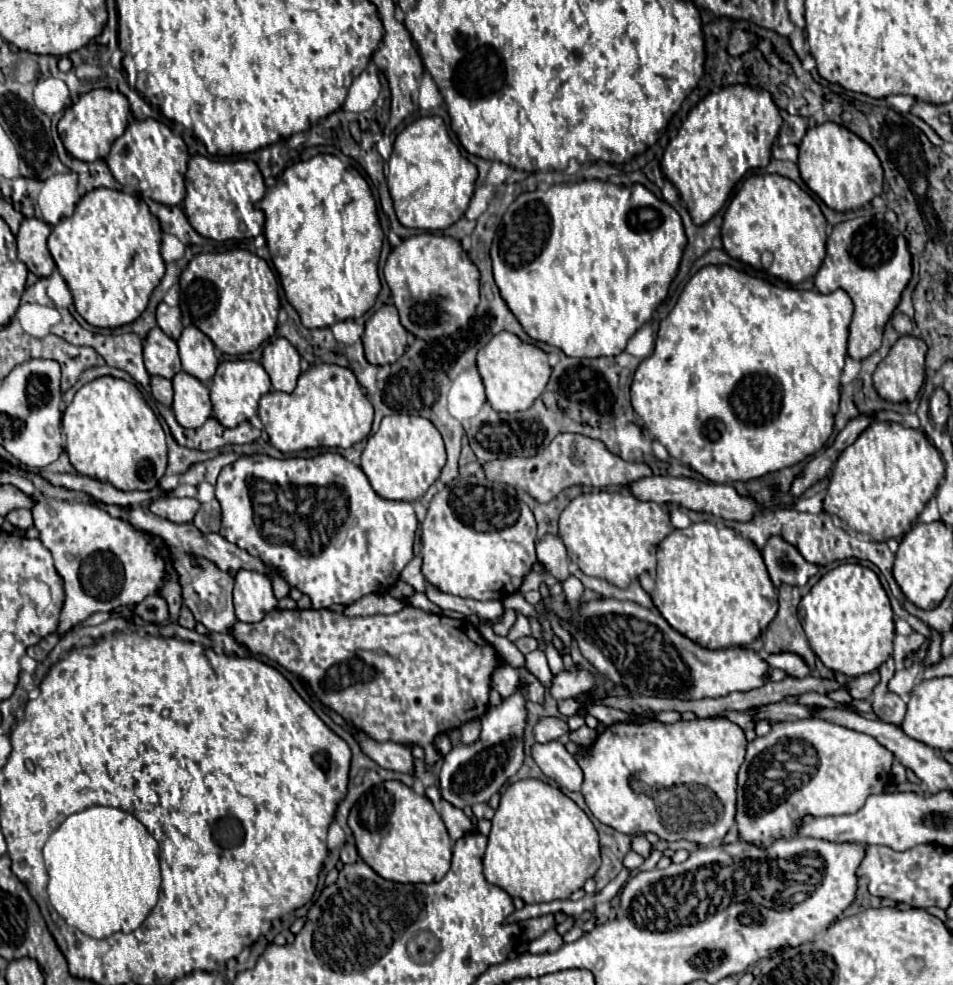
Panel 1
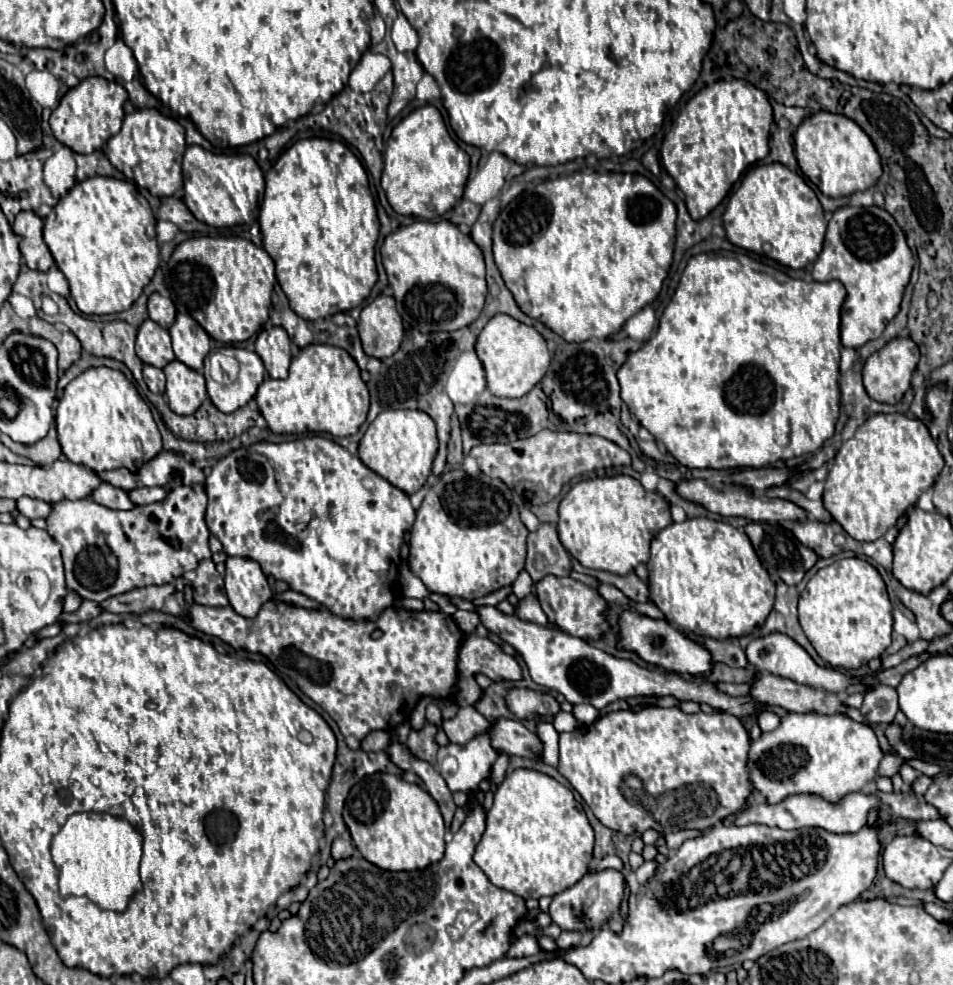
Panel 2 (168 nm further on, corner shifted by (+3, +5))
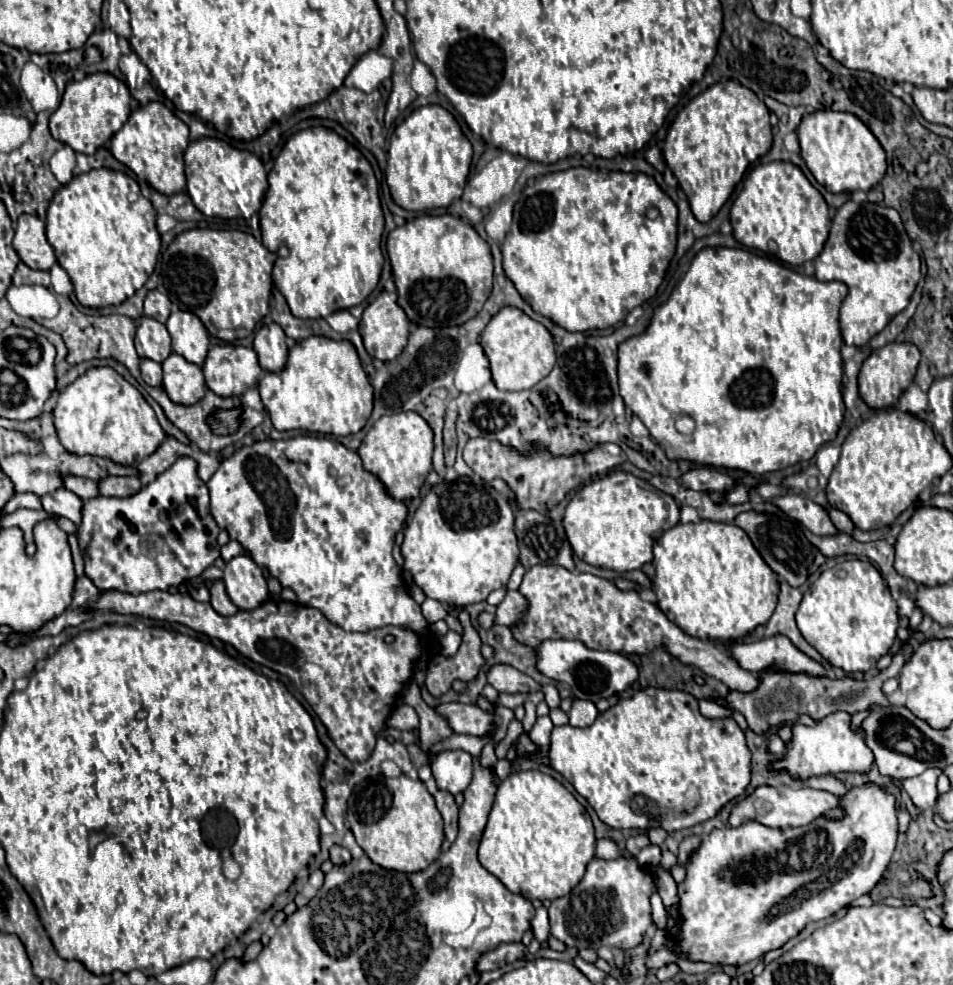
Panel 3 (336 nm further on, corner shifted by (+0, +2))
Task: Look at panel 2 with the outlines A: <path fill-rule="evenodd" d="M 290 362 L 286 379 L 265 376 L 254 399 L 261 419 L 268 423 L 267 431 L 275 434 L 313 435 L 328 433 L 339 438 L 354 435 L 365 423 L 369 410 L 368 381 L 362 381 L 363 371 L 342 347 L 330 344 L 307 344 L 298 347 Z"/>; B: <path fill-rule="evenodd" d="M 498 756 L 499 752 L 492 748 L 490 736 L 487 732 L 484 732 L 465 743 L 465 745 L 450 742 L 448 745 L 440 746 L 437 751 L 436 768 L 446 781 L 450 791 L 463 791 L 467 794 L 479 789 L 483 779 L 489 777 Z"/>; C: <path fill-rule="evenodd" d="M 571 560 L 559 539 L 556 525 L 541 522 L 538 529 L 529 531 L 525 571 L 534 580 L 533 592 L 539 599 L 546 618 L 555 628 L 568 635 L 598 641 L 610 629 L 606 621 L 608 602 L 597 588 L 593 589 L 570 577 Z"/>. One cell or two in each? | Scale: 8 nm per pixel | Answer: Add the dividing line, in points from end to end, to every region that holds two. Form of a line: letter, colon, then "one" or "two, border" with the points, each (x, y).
A: one
B: one
C: two, border (569, 576), (546, 574), (534, 582)

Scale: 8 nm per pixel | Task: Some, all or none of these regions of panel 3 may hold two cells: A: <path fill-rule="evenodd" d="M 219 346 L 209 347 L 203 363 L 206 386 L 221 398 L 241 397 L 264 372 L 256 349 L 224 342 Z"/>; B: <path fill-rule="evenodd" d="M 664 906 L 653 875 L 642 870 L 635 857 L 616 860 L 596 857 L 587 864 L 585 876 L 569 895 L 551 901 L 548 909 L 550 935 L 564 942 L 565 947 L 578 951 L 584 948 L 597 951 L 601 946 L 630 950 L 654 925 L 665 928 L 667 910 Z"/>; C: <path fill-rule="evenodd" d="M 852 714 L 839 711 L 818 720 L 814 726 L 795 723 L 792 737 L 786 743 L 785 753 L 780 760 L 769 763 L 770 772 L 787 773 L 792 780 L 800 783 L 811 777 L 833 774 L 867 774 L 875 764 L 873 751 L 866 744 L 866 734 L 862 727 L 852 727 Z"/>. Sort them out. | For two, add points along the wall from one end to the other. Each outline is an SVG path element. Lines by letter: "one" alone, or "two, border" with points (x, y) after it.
A: one
B: two, border (655, 889), (648, 896), (650, 919), (654, 924)
C: one

